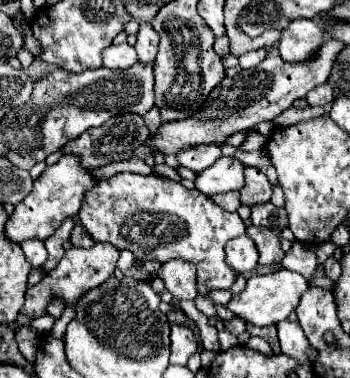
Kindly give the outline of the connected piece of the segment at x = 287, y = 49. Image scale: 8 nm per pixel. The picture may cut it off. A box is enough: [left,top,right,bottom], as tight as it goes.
[280,21,324,61]

